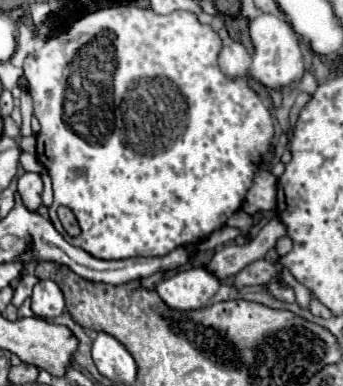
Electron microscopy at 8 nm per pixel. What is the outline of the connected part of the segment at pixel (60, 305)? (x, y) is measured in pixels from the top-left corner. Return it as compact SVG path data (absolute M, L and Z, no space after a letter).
M39 280L31 294L31 310L39 318L57 318L65 312L65 298L61 288L51 280Z

